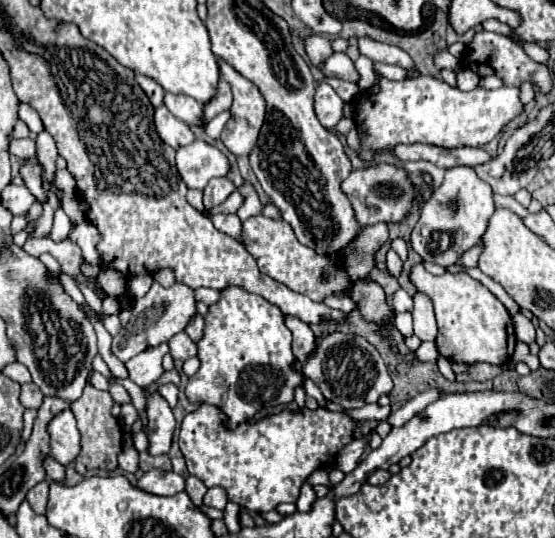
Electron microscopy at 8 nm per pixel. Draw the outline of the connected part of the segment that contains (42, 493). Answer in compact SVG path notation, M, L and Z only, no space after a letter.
M44 480L34 486L34 488L31 488L30 492L28 492L28 496L26 496L28 502L30 502L30 506L34 508L36 514L45 515L46 513L49 486L50 482Z

